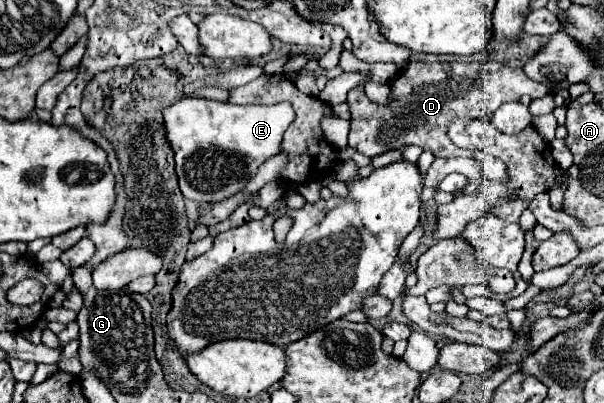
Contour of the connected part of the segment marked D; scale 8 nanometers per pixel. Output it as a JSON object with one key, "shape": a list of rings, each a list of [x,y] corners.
{"shape":[[[488,61],[488,63],[412,63],[402,69],[402,75],[392,83],[392,103],[388,107],[372,103],[366,95],[364,89],[352,89],[348,93],[348,105],[350,105],[350,135],[348,135],[348,145],[354,147],[356,151],[374,157],[378,153],[386,153],[390,149],[402,149],[404,145],[420,145],[426,151],[432,151],[436,157],[470,157],[476,161],[482,161],[484,155],[478,151],[468,151],[460,149],[450,143],[450,137],[446,135],[448,123],[452,119],[484,119],[490,117],[502,103],[508,101],[520,101],[522,95],[530,95],[532,99],[540,99],[548,95],[550,89],[546,85],[530,81],[522,69],[512,69],[508,65]]]}

